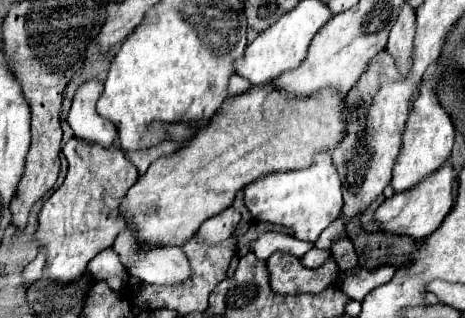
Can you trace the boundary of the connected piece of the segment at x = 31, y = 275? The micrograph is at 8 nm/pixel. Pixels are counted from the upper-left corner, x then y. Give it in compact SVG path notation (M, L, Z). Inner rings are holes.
M45 250L41 251L44 252L38 253L37 257L21 272L25 282L32 284L42 277L43 267L46 262L46 252Z

